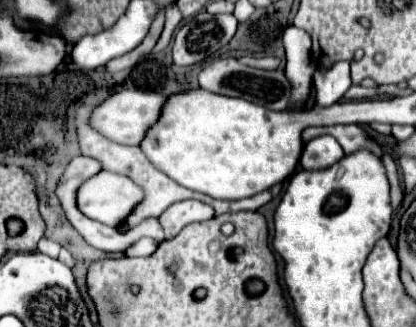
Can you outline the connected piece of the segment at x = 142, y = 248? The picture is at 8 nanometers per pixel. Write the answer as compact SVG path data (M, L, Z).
M141 237L139 241L135 241L127 251L125 255L127 257L149 257L153 255L157 249L157 241L151 239L151 237Z

